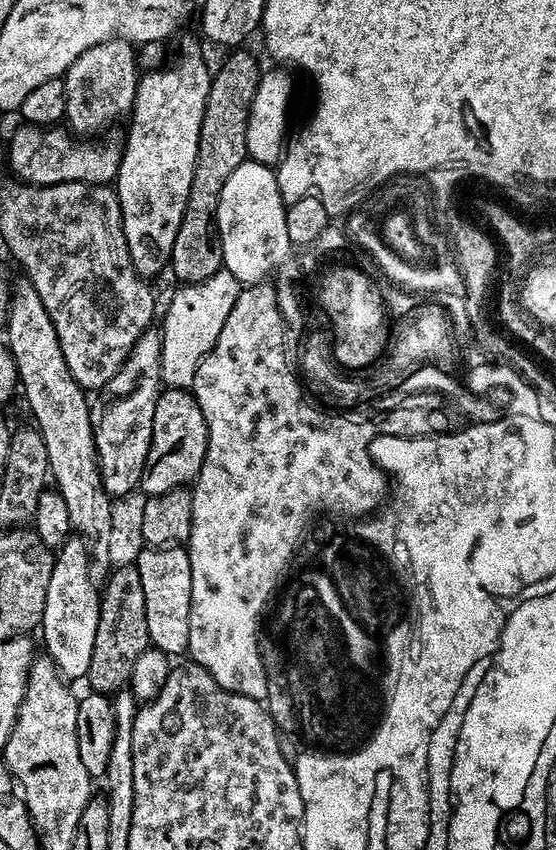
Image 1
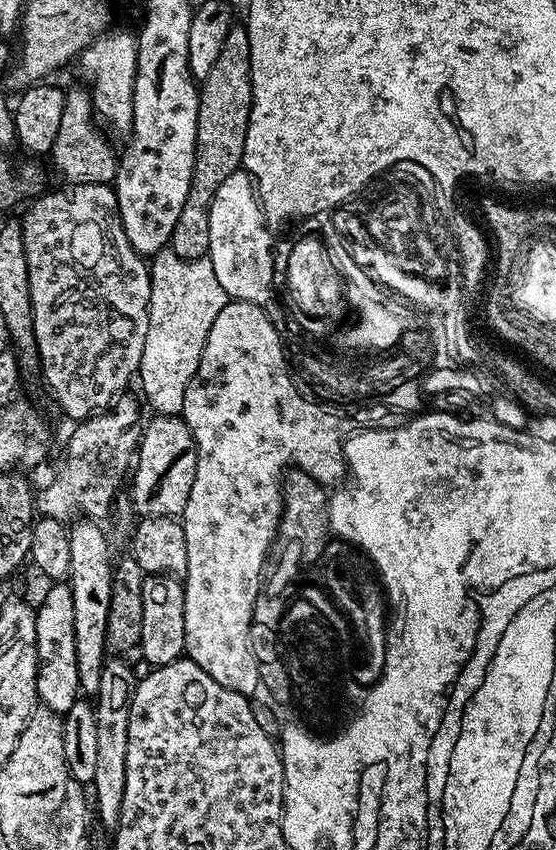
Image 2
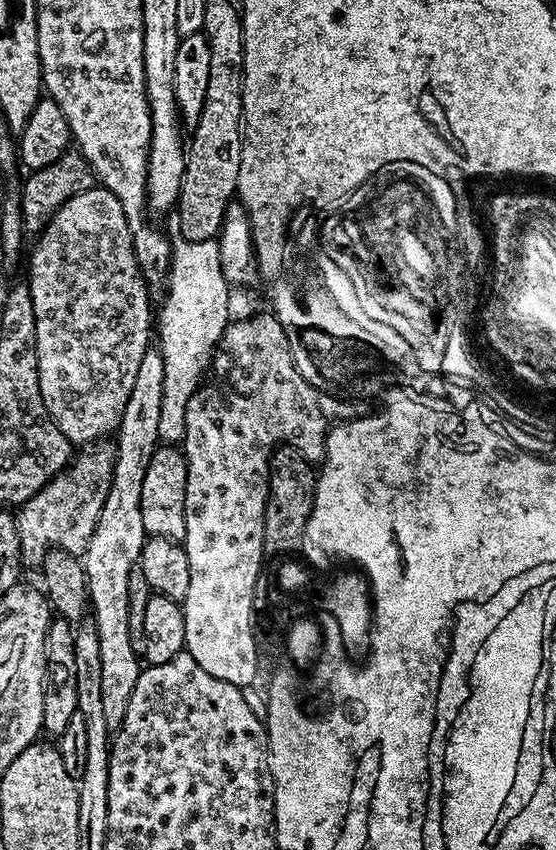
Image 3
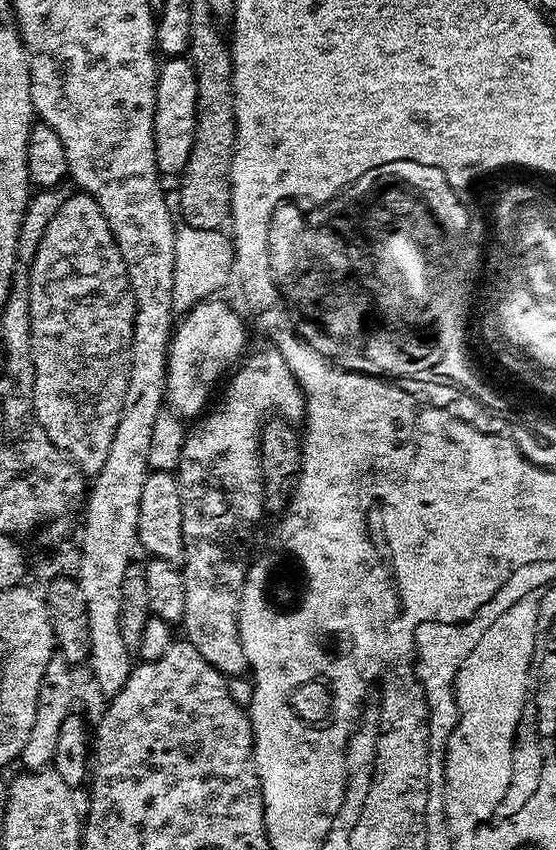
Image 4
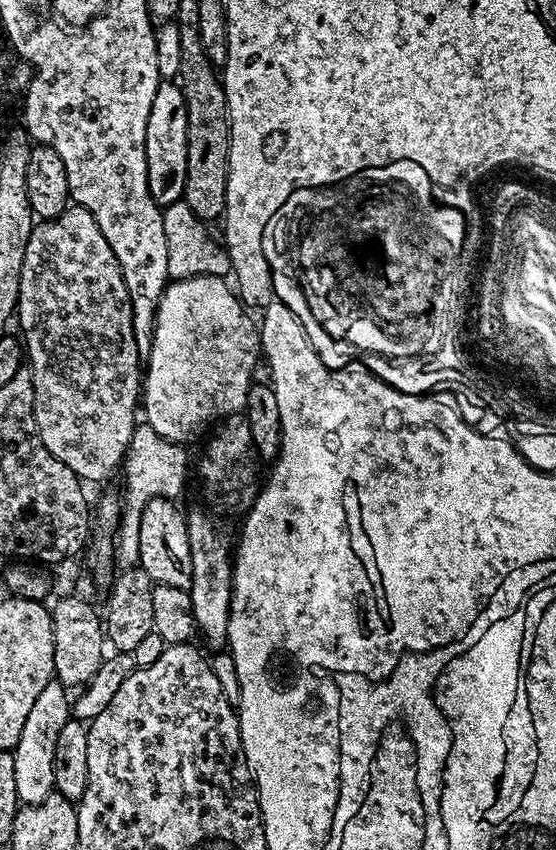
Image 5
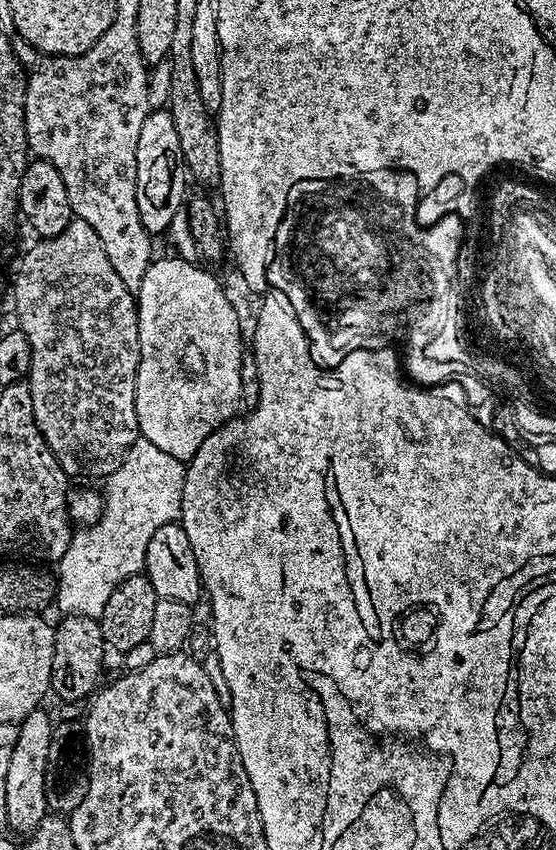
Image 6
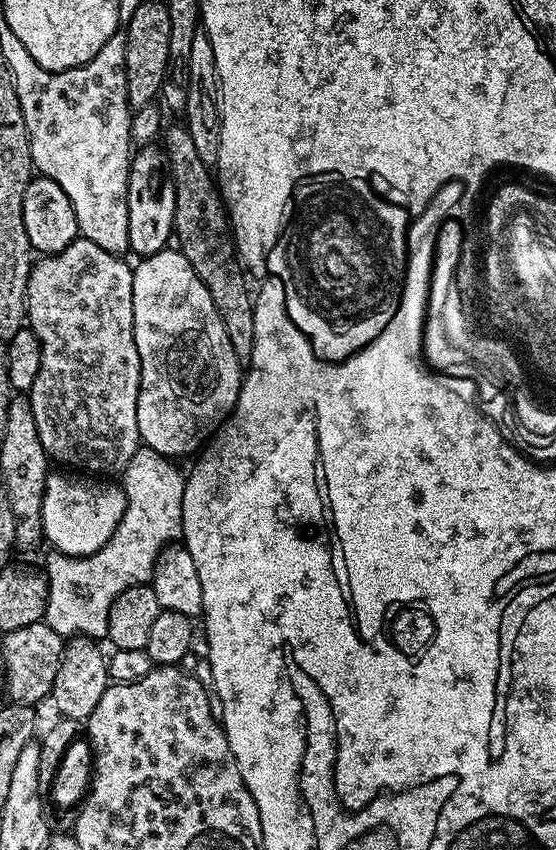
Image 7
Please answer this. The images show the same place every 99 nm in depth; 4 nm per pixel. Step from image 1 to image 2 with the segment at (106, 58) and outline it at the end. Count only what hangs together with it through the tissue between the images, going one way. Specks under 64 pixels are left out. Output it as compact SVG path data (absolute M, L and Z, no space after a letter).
M69 87L66 92L66 110L62 110L58 138L54 138L54 146L50 153L52 164L56 167L57 174L64 179L63 183L68 186L111 185L115 181L118 167L118 152L112 149L111 142L113 143L106 135L105 129L98 123L98 117L92 107L91 91L87 87L72 89Z

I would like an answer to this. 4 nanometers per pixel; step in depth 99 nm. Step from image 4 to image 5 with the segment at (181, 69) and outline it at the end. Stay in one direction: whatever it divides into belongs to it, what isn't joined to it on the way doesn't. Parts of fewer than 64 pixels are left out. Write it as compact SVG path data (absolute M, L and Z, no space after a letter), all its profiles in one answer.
M162 82L150 105L150 119L146 122L146 178L150 186L150 198L161 206L178 202L186 186L186 162L188 161L188 115L186 98L179 83Z

